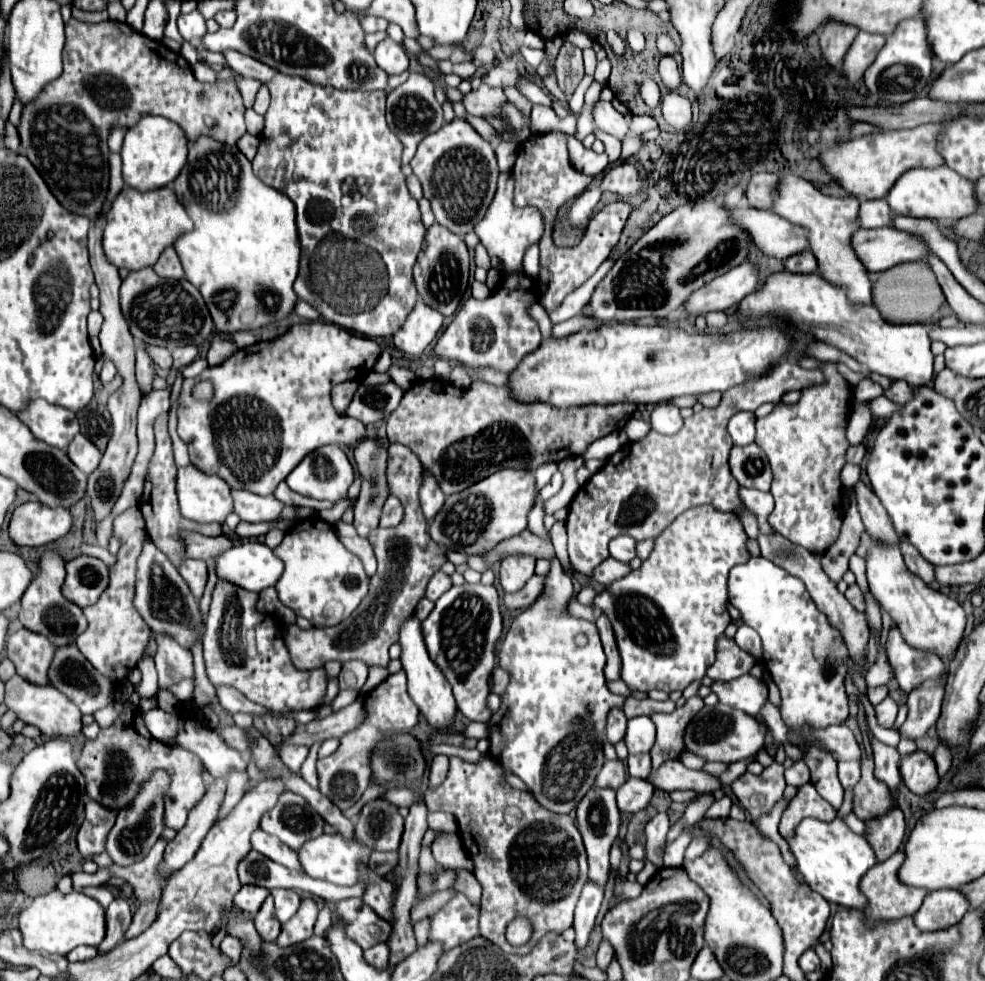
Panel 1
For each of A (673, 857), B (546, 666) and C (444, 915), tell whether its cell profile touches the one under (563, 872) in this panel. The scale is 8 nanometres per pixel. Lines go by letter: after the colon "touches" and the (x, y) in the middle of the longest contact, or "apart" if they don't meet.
A: apart
B: touches (545, 807)
C: touches (478, 921)

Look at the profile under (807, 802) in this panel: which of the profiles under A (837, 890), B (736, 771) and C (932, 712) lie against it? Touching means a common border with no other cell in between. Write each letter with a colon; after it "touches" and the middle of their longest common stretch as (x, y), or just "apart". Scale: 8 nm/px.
A: touches (810, 817)
B: apart
C: apart

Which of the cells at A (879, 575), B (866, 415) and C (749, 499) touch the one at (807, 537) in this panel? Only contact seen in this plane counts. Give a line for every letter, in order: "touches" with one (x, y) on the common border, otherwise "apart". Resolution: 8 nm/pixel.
A: apart
B: touches (847, 423)
C: touches (771, 511)

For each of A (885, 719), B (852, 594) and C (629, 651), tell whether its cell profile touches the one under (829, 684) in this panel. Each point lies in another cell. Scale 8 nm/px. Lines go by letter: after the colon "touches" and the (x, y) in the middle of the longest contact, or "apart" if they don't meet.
A: apart
B: apart
C: touches (728, 577)

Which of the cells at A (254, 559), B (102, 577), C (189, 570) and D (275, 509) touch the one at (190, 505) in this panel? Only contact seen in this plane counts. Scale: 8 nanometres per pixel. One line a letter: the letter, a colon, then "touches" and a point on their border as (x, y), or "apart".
A: apart
B: apart
C: apart
D: touches (232, 500)

